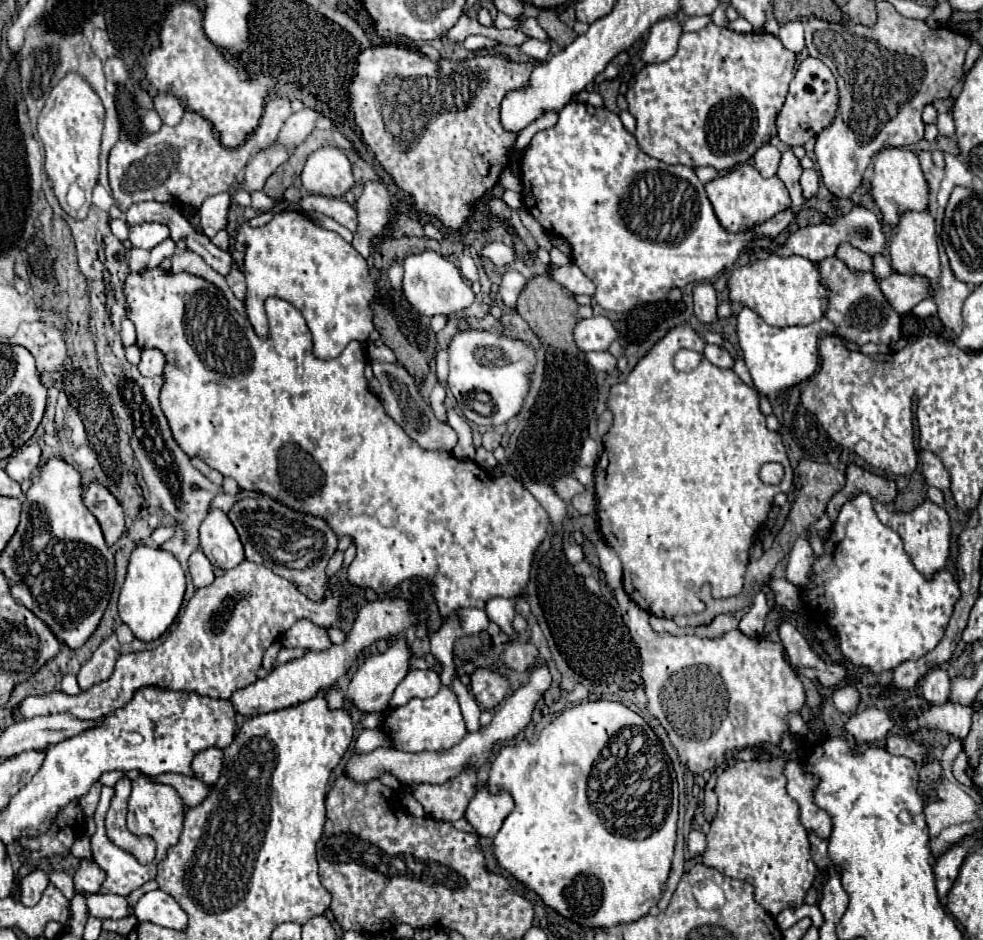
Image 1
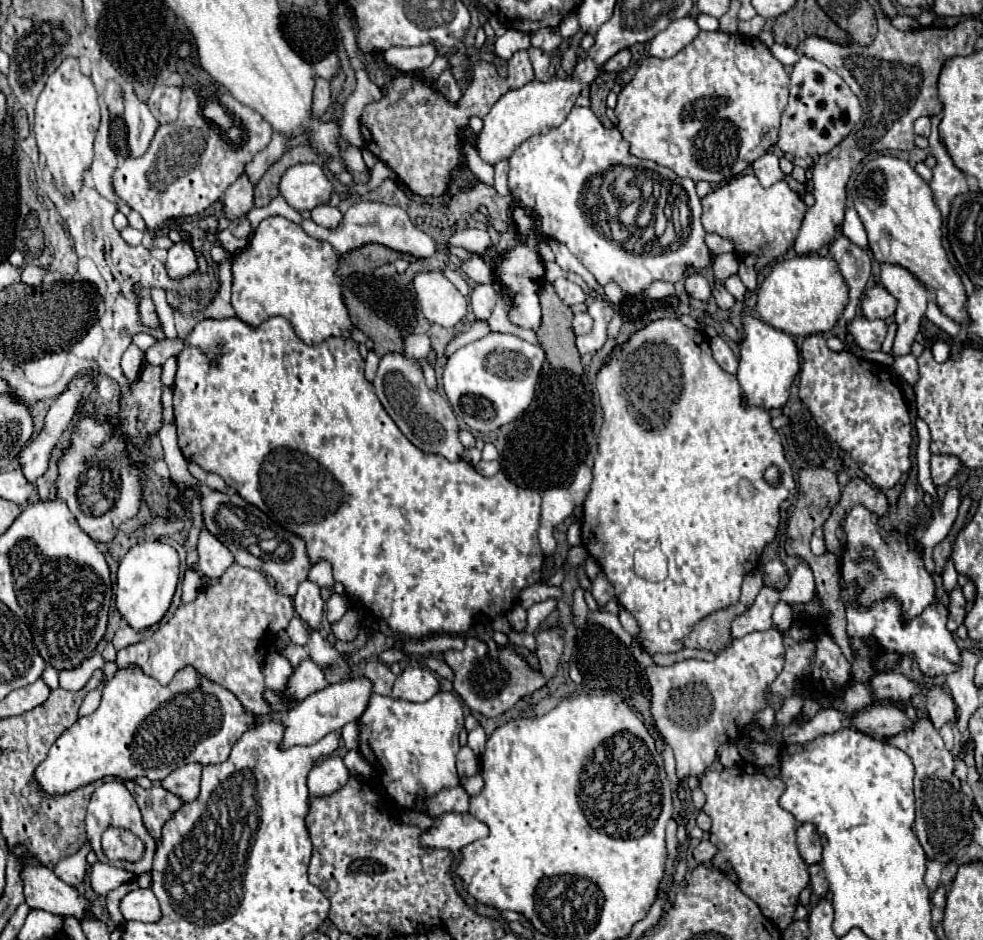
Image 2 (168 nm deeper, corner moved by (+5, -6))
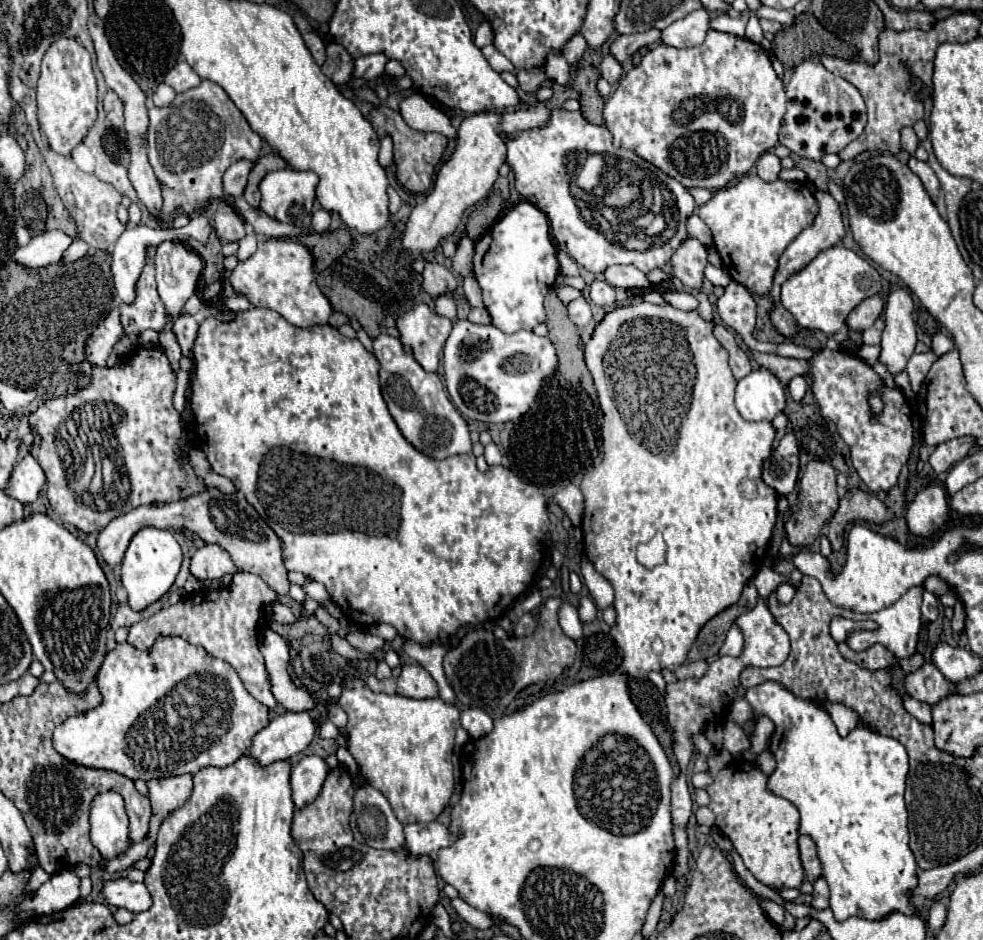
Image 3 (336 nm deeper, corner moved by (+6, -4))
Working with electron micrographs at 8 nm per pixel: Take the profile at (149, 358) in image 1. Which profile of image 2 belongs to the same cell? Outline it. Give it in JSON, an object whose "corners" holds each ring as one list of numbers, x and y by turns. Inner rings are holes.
{"corners":[[182,337,162,339,146,351,146,361,152,363,152,365,162,365,168,357,176,357,182,349,184,349,184,339]]}

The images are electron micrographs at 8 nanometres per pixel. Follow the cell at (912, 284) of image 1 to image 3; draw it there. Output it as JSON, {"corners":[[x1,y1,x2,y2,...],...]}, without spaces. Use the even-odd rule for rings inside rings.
{"corners":[[879,295,863,299,847,317,847,323,855,331,863,331,875,323,875,319,883,313,883,299]]}

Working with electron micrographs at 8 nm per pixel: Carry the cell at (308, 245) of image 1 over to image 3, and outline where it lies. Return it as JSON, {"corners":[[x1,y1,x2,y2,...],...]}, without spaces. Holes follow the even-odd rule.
{"corners":[[259,239,257,251,249,259,239,261,239,265,229,273,229,283,233,291,247,297,253,307,273,309,295,327,325,325,333,313,329,299,317,285,313,253,297,241]]}

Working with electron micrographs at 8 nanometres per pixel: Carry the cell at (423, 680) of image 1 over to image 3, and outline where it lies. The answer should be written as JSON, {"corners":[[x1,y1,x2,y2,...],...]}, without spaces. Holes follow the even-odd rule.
{"corners":[[405,665,397,677,397,693,411,699,437,697,437,683,421,665]]}

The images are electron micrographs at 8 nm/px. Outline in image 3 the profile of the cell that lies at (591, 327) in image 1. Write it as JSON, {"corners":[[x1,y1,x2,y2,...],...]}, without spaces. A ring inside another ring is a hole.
{"corners":[[583,297,571,301,571,303,567,305,567,309,569,309,569,319,571,319,579,329,585,327,585,325,591,321,591,307,589,307,589,303,587,303]]}

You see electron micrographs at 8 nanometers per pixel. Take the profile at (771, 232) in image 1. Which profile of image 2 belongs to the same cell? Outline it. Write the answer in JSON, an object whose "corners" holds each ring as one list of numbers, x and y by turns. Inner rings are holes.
{"corners":[[706,233,704,241,706,241,708,249,710,249,714,255,716,255,716,253,732,253,732,251,734,251,734,245,732,245,728,239,724,239,724,237,716,235,716,233]]}

